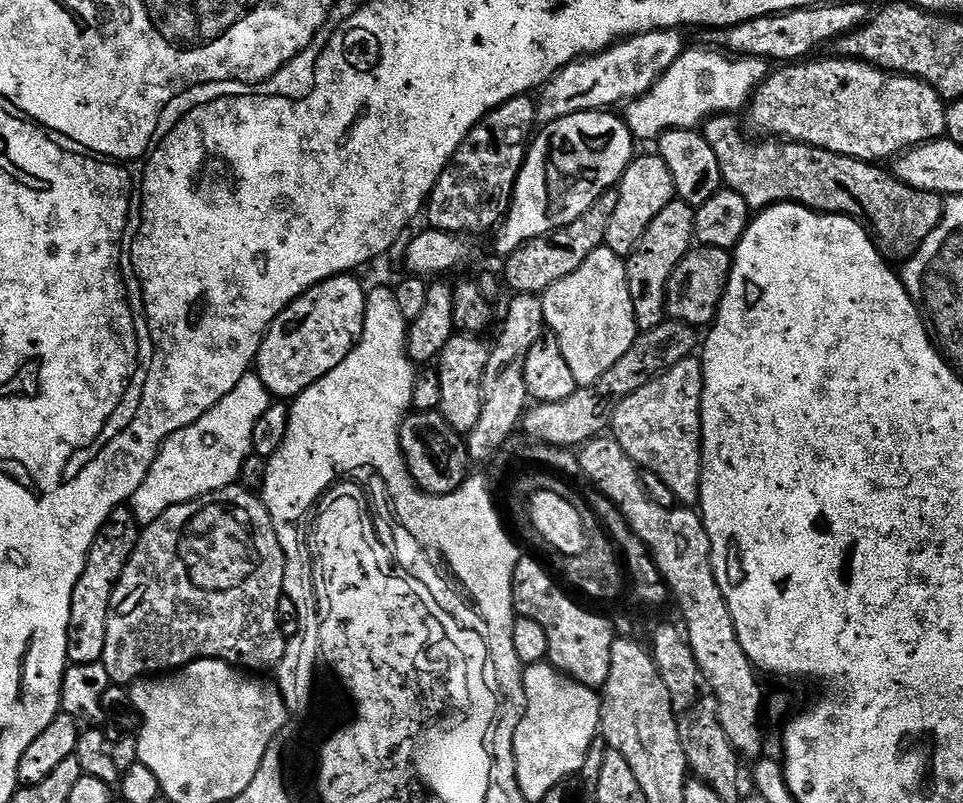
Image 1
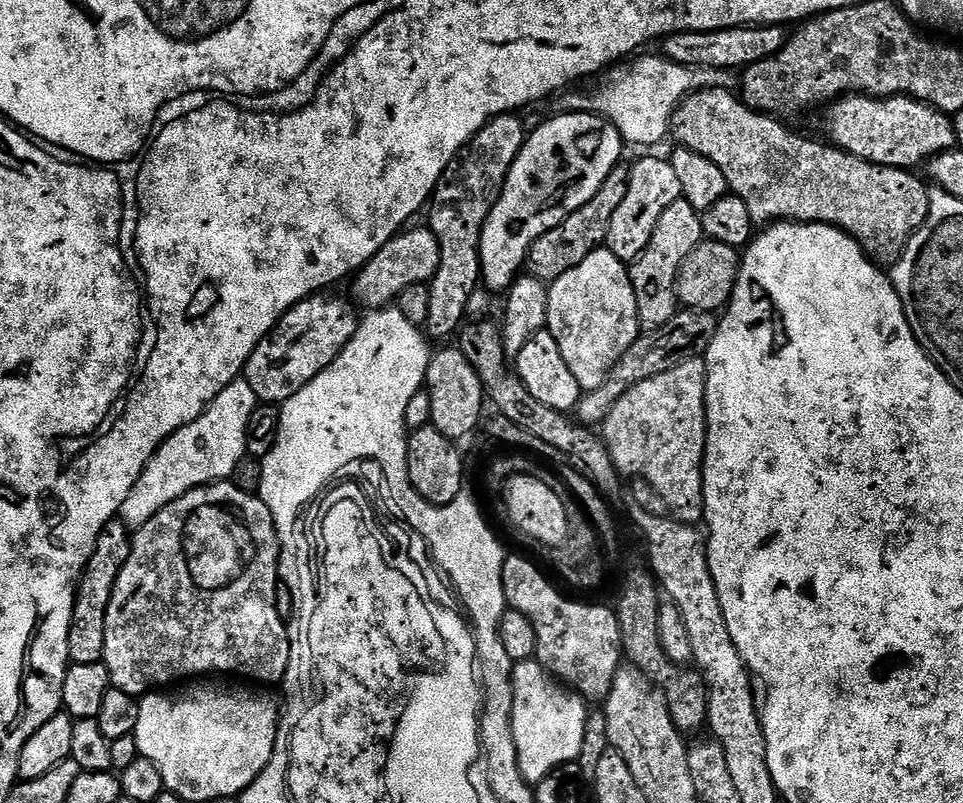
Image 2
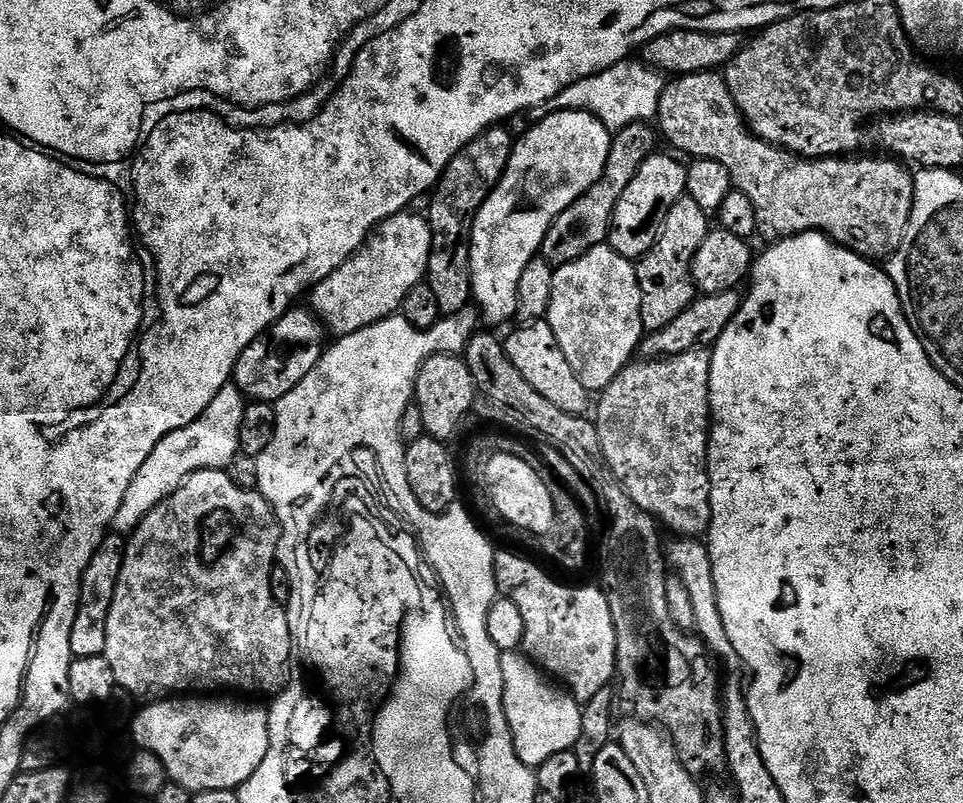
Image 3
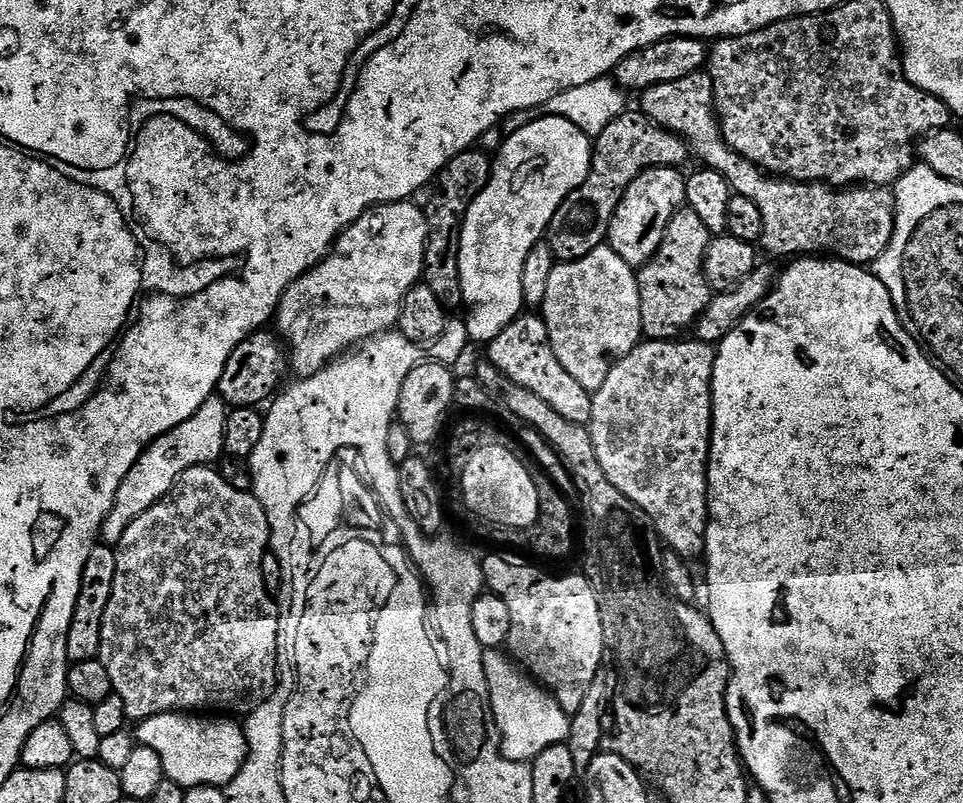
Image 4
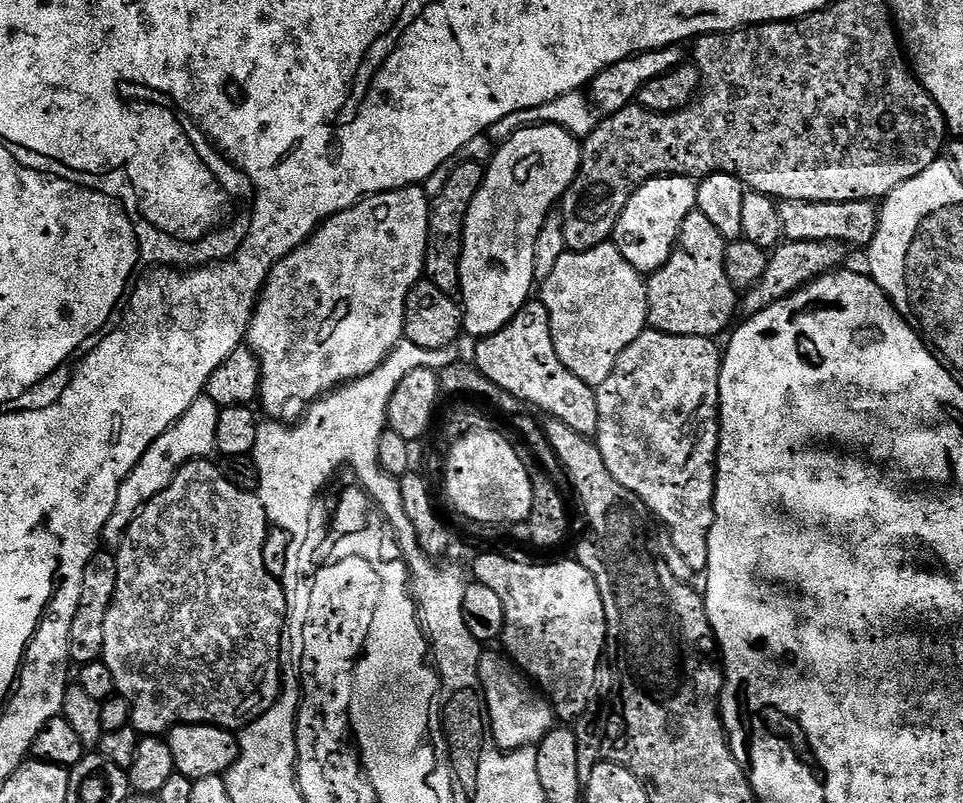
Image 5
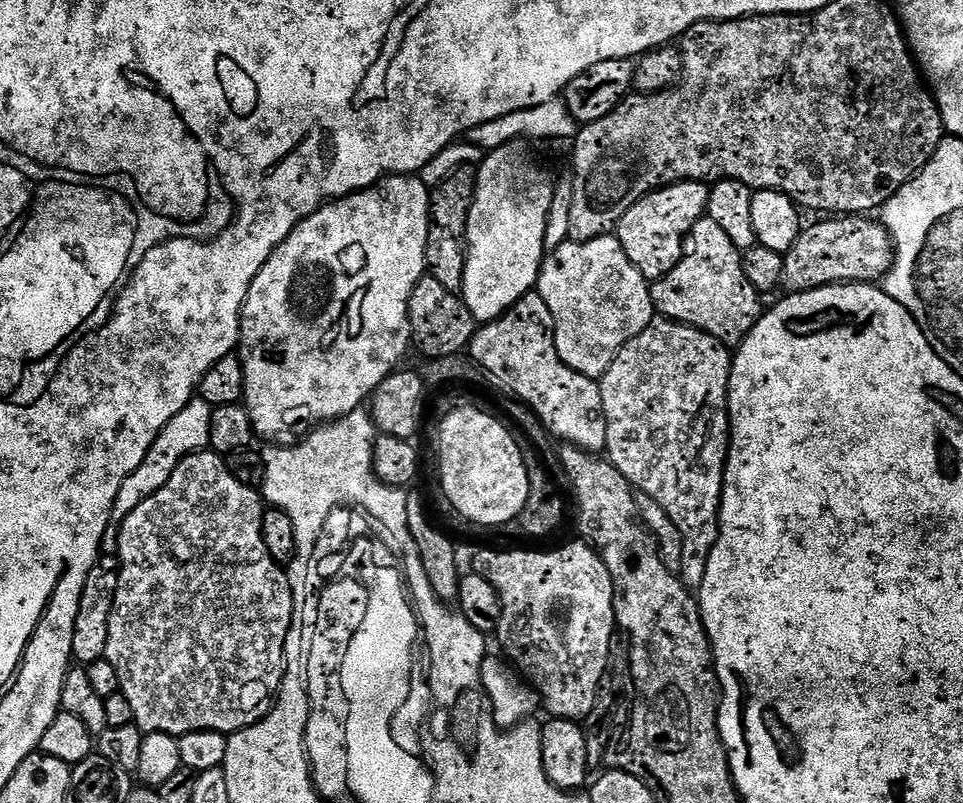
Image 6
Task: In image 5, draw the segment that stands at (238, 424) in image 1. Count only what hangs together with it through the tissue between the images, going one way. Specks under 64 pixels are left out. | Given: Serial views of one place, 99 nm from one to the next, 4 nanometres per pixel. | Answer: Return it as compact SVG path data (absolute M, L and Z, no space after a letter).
M207 394L199 396L163 434L154 441L142 454L142 458L134 466L134 470L122 482L118 490L118 502L114 506L114 514L106 522L102 533L102 544L105 549L115 550L124 541L124 531L130 522L139 514L145 504L149 504L162 490L170 486L170 482L178 475L180 469L191 464L193 460L202 460L211 457L216 452L216 435L218 434L218 414L220 407Z

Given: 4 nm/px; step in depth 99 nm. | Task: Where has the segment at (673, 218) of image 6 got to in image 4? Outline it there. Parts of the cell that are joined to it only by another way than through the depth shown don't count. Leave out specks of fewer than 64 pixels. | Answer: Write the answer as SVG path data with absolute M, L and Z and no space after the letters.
M648 168L622 194L618 210L608 224L607 247L613 248L622 258L633 266L643 266L656 255L670 218L685 203L684 185L686 176L680 168Z

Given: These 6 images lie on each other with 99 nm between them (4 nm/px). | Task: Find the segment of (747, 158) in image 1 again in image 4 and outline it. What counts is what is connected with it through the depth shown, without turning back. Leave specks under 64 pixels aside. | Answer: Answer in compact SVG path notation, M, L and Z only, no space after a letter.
M707 71L686 74L686 78L678 78L678 82L662 82L658 86L650 86L639 93L639 111L643 112L652 123L667 132L672 132L688 145L691 155L701 161L701 165L715 170L728 180L735 195L750 198L754 206L758 206L758 214L762 214L762 234L758 244L772 256L788 256L787 258L804 258L809 254L827 254L837 260L847 260L849 264L861 266L875 265L876 260L890 244L894 234L896 221L896 198L884 186L849 186L835 188L823 182L805 182L802 180L785 180L769 174L756 164L750 163L745 156L738 153L725 142L720 130L720 121L716 115L716 99L714 86Z

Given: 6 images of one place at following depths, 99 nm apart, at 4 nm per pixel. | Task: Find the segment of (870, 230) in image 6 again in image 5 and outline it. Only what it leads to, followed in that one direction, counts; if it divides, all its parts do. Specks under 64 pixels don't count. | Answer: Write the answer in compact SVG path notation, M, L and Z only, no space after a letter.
M784 240L777 244L775 248L771 249L768 265L762 274L762 278L758 278L758 282L754 282L754 286L747 289L747 291L739 297L739 315L747 318L754 314L758 314L762 310L774 306L774 302L785 300L786 297L792 296L800 288L804 287L804 285L811 284L812 281L817 280L819 276L826 276L830 272L837 271L837 269L843 265L840 263L844 260L844 252L846 252L845 245L834 242L833 240L827 240L826 242L798 242L797 240Z

